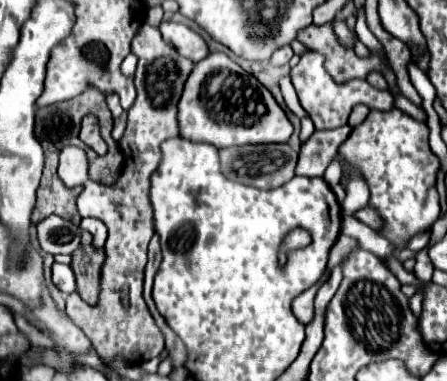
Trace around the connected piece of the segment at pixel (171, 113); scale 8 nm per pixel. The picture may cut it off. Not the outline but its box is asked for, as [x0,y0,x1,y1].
[58,25,194,365]

